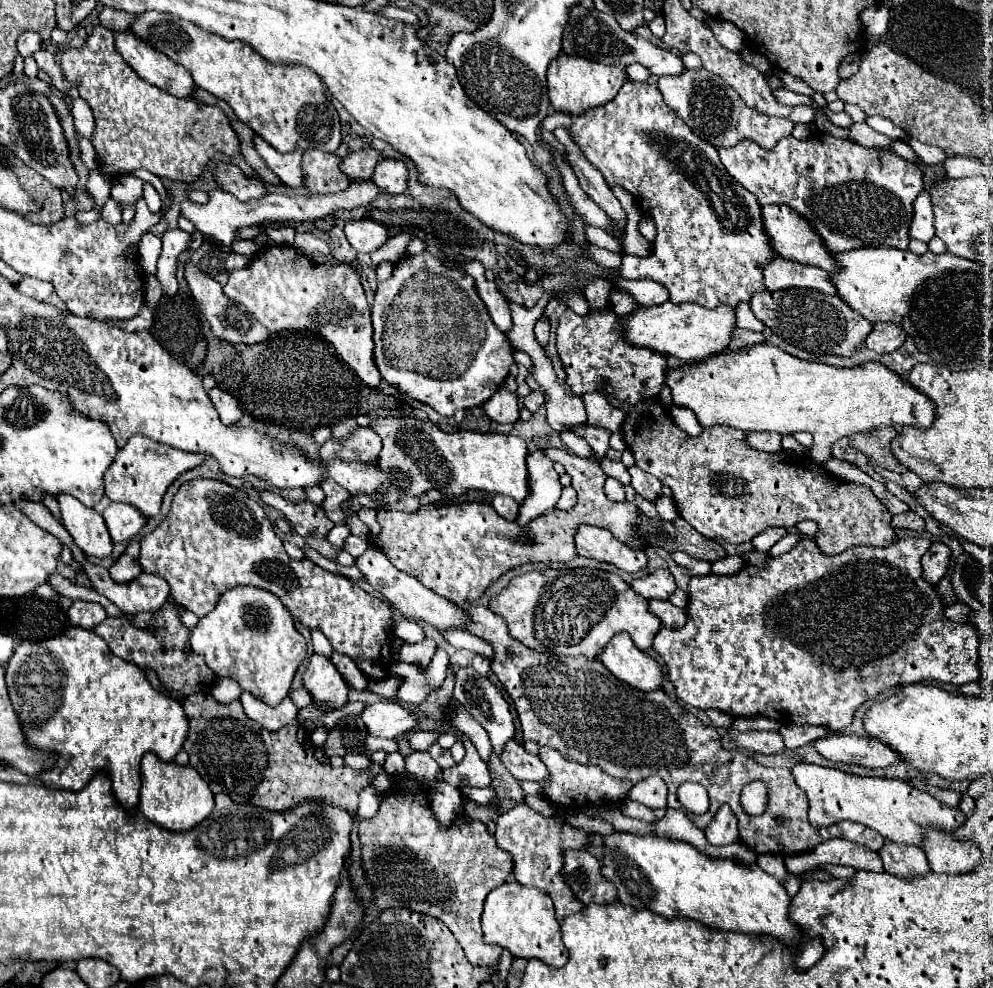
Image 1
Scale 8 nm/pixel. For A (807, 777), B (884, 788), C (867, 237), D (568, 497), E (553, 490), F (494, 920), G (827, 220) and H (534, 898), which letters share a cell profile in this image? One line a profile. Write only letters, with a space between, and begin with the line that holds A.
A B
C G
D
E
F H

